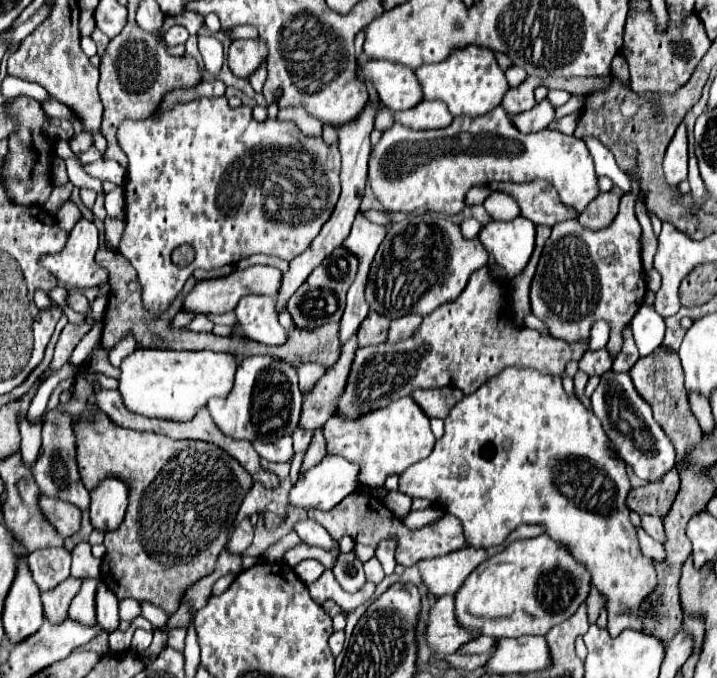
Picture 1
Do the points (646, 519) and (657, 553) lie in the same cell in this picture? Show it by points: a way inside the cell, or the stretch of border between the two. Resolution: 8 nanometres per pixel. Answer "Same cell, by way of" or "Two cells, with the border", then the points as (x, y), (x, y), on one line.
Two cells, with the border (641, 527), (653, 540), (662, 543)

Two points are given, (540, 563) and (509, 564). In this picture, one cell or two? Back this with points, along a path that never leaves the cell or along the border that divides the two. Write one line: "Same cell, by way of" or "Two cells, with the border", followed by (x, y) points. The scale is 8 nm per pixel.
Same cell, by way of (523, 563)

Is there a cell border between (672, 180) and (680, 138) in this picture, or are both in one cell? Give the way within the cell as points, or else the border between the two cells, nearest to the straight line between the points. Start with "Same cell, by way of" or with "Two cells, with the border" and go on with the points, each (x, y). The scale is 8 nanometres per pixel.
Same cell, by way of (674, 160)

